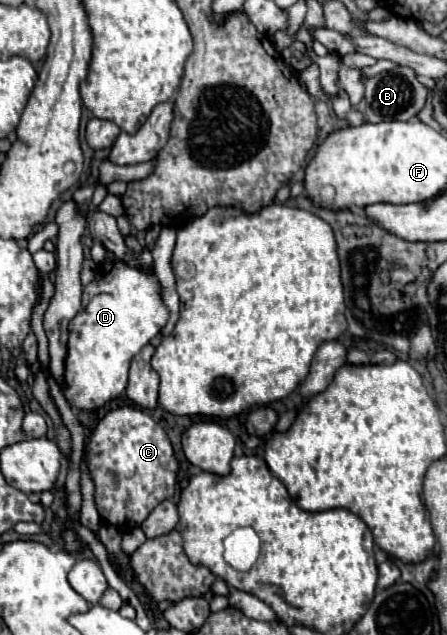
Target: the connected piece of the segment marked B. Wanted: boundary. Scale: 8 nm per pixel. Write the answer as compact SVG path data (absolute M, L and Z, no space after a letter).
M397 66L389 72L381 72L365 82L365 120L383 122L383 120L413 120L423 110L427 100L427 86L417 80L417 74L407 66Z

